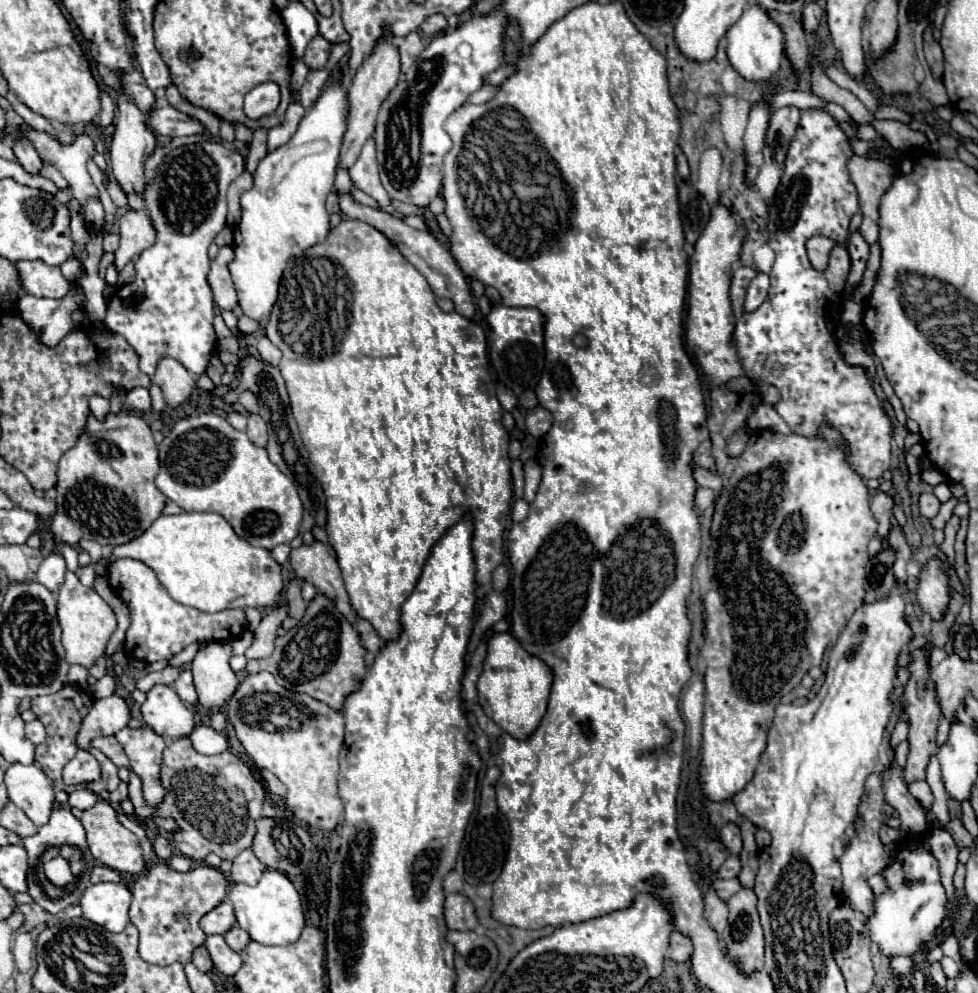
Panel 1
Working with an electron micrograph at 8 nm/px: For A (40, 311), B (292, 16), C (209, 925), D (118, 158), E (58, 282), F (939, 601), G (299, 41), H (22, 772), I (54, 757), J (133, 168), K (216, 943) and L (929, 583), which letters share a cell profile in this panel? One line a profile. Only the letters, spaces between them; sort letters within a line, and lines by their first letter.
A
B G
C
D J
E
F L
H
I
K

